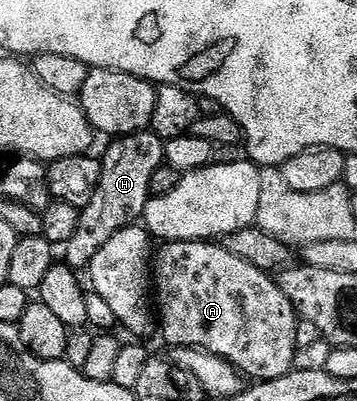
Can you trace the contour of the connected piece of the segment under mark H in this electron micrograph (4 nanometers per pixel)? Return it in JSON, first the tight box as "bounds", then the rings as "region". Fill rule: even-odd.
{"bounds":[64,130,165,270],"region":[[[149,130],[117,137],[111,144],[101,157],[100,184],[88,206],[81,209],[80,226],[64,246],[65,263],[75,270],[87,269],[109,238],[120,229],[131,227],[143,215],[151,197],[152,173],[165,161],[165,141]]]}

